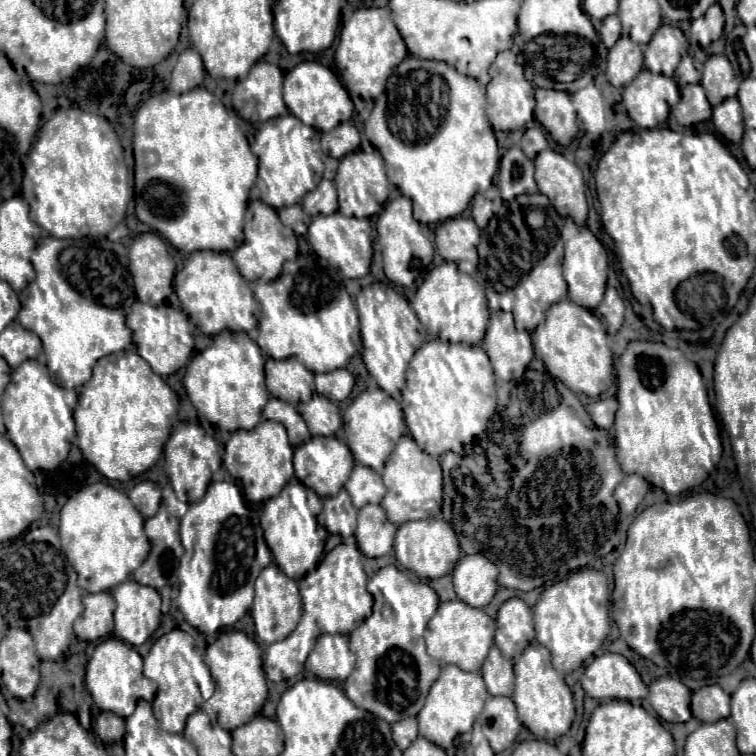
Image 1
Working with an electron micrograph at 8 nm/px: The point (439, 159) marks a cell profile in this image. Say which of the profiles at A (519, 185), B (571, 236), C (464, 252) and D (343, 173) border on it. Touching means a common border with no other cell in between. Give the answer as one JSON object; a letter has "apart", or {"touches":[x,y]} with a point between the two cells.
{"A":{"touches":[499,163]},"B":"apart","C":{"touches":[443,221]},"D":{"touches":[383,160]}}

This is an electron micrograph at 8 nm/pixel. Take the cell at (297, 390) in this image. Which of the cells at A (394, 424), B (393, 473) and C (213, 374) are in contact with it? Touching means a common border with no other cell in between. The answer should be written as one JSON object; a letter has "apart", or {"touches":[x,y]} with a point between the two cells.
{"A":"apart","B":"apart","C":{"touches":[265,378]}}

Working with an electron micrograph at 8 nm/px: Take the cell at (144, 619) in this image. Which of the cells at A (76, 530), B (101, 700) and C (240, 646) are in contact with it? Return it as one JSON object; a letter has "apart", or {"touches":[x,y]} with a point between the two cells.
{"A":{"touches":[120,583]},"B":{"touches":[125,642]},"C":"apart"}

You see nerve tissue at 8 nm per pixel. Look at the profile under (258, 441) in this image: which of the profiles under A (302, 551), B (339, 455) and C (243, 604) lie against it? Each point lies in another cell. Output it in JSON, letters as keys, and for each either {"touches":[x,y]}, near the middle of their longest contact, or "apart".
{"A":{"touches":[279,493]},"B":{"touches":[292,462]},"C":{"touches":[241,491]}}

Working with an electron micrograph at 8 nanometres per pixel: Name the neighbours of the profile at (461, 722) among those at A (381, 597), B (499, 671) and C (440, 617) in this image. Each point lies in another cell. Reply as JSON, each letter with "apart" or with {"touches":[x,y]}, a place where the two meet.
{"A":{"touches":[428,690]},"B":{"touches":[483,680]},"C":{"touches":[460,667]}}

